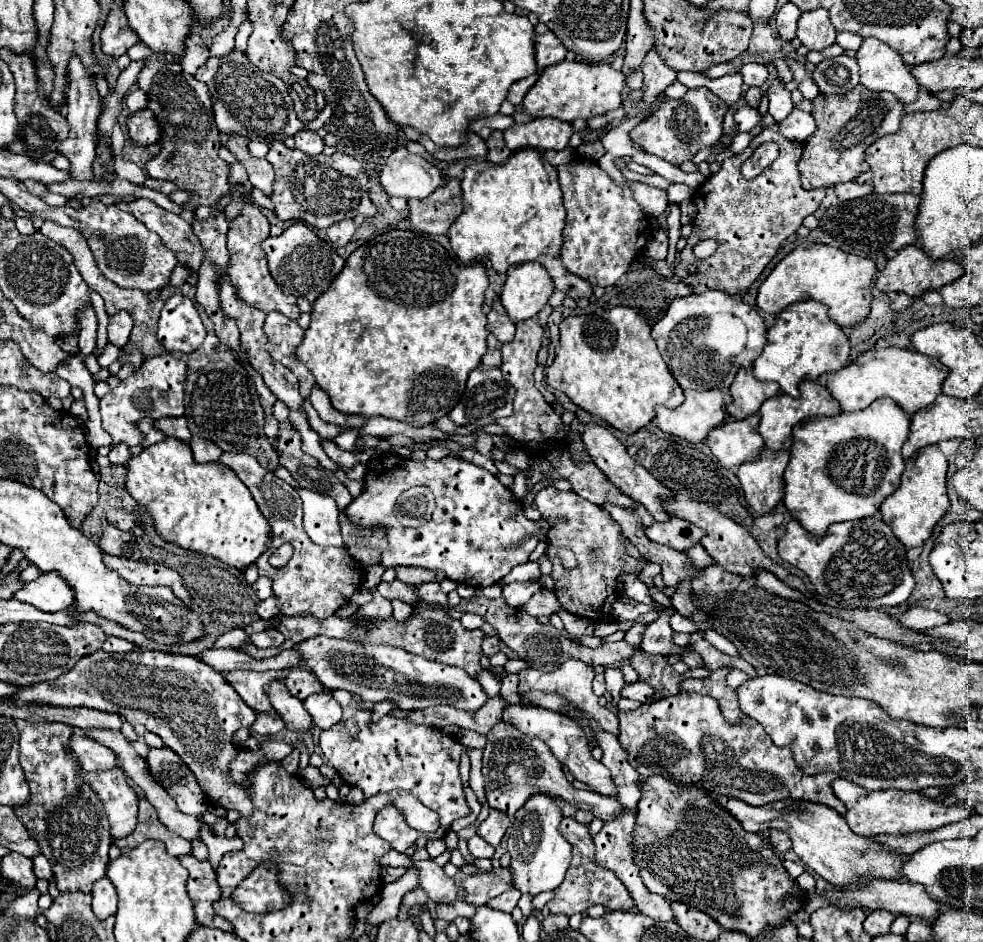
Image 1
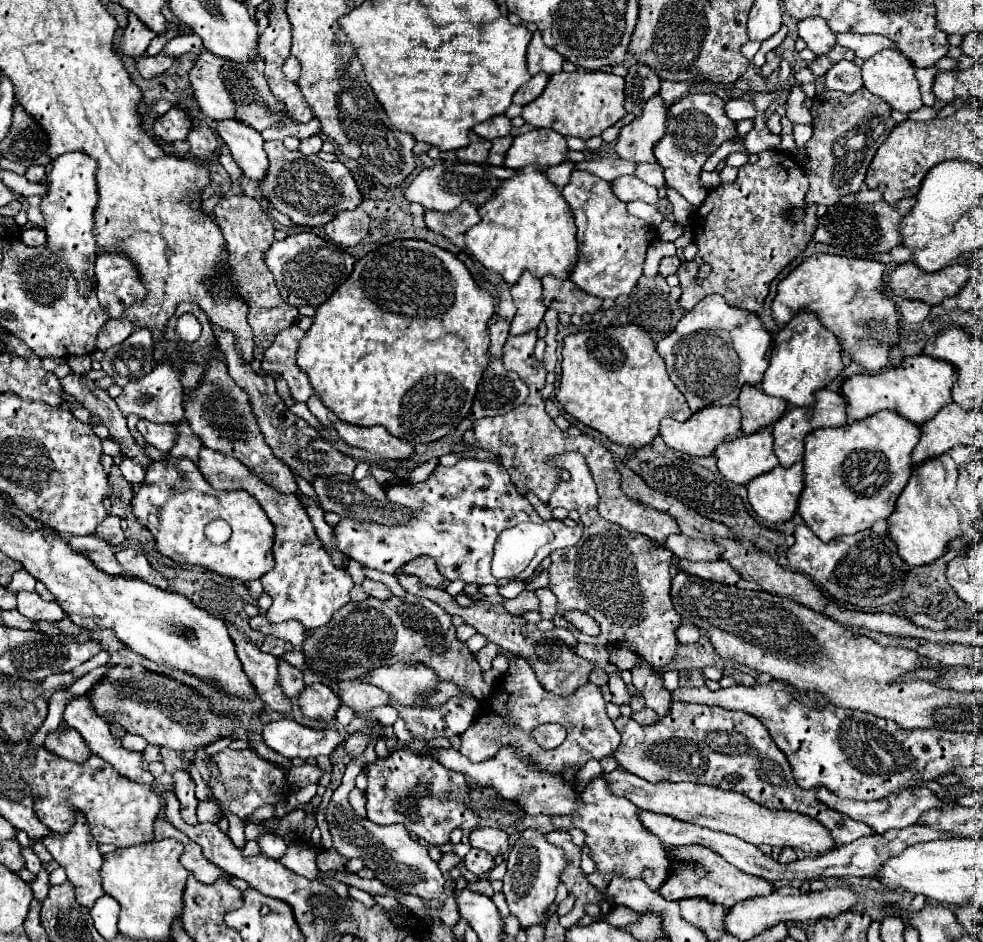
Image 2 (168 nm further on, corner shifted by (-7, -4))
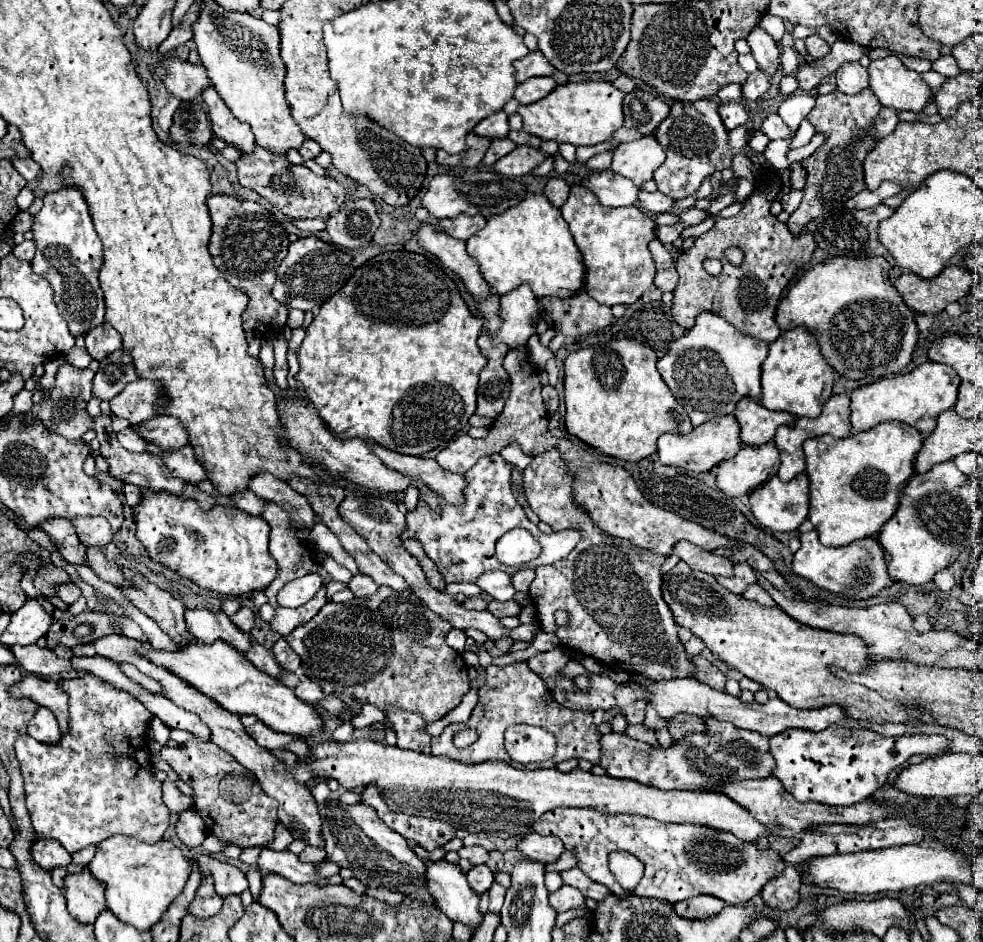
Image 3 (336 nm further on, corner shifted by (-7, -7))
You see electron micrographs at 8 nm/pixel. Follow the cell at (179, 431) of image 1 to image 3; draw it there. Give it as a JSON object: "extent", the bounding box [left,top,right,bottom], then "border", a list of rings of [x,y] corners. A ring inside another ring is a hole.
{"extent":[118,427,150,453],"border":[[[128,427],[128,429],[124,429],[122,433],[118,433],[118,441],[122,443],[124,449],[128,449],[128,451],[136,451],[136,453],[146,451],[146,447],[150,445],[146,439],[142,439],[142,437],[138,435],[136,427]]]}

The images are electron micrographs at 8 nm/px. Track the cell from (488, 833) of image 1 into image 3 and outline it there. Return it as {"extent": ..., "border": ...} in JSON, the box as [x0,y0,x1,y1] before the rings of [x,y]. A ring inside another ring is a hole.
{"extent":[458,845,490,865],"border":[[[480,845],[462,847],[462,849],[458,849],[458,855],[460,855],[460,857],[464,857],[464,859],[468,859],[468,861],[470,861],[470,863],[474,863],[474,865],[486,863],[486,861],[490,859],[490,853],[488,853],[484,847],[480,847]]]}

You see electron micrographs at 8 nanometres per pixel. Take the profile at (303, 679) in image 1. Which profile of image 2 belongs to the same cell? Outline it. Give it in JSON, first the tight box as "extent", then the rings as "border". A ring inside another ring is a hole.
{"extent":[278,660,304,696],"border":[[[280,660],[278,664],[280,664],[280,688],[284,688],[286,696],[298,696],[304,690],[302,674],[284,660]]]}

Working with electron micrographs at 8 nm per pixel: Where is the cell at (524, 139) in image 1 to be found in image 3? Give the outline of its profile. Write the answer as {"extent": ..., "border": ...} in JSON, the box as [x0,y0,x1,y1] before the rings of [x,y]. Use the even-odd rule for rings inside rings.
{"extent":[494,145,548,177],"border":[[[518,145],[514,151],[510,151],[506,157],[502,157],[494,165],[494,169],[498,173],[508,175],[508,177],[522,177],[522,175],[528,175],[540,163],[544,163],[546,157],[548,155],[542,149],[528,147],[528,145]]]}

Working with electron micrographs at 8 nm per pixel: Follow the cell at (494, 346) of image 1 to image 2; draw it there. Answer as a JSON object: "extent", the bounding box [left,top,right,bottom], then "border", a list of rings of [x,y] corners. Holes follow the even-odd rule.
{"extent":[488,318,510,356],"border":[[[496,318],[496,322],[490,324],[488,334],[490,334],[490,342],[492,342],[492,346],[490,346],[490,354],[492,356],[502,356],[502,346],[504,346],[504,342],[508,338],[508,330],[510,330],[510,322],[508,320]]]}

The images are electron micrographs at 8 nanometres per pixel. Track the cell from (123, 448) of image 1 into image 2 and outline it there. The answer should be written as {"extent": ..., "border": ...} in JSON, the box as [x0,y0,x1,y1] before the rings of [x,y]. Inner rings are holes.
{"extent":[120,458,144,488],"border":[[[124,458],[124,462],[120,464],[120,472],[124,476],[124,480],[132,486],[132,488],[140,488],[142,480],[144,480],[144,468],[138,466],[136,462]]]}

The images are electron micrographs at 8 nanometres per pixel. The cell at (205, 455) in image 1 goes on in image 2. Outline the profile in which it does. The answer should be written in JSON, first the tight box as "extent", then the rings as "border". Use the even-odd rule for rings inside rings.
{"extent":[170,420,202,462],"border":[[[186,420],[178,422],[176,428],[180,428],[180,440],[176,440],[176,444],[172,446],[170,456],[172,458],[190,458],[192,462],[198,462],[198,452],[202,448],[200,438],[196,434],[192,434],[192,428],[188,428]]]}

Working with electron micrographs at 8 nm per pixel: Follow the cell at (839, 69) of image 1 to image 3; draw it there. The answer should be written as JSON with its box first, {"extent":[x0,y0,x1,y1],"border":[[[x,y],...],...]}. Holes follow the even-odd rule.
{"extent":[836,63,868,95],"border":[[[844,63],[836,71],[836,89],[846,95],[856,95],[868,87],[868,71],[860,63]]]}

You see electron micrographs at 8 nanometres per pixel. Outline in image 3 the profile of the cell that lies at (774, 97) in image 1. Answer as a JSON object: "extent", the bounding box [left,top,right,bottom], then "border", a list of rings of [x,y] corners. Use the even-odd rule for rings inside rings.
{"extent":[748,27,780,75],"border":[[[754,27],[748,35],[748,45],[752,49],[754,59],[758,61],[758,67],[768,71],[768,75],[774,75],[780,67],[780,49],[776,45],[776,41],[762,29],[762,27]]]}

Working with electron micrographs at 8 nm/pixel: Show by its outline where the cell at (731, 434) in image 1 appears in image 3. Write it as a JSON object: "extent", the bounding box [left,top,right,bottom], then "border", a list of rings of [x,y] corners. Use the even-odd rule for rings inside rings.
{"extent":[716,441,780,497],"border":[[[772,441],[764,447],[744,445],[738,455],[716,467],[716,485],[730,497],[744,497],[774,477],[778,469],[780,457]]]}

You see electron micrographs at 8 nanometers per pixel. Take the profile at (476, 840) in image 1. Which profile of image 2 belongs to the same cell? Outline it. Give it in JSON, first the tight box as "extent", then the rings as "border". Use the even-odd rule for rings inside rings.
{"extent":[464,850,494,876],"border":[[[470,850],[464,858],[464,866],[474,874],[474,876],[480,876],[480,874],[486,874],[494,868],[494,858],[488,856],[488,852],[482,852],[482,850]]]}

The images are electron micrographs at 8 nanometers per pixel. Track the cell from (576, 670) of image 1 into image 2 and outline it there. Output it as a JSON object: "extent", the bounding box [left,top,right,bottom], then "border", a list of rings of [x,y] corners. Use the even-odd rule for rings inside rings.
{"extent":[460,656,620,774],"border":[[[514,656],[508,660],[508,670],[494,686],[492,696],[480,702],[476,720],[466,728],[466,732],[460,734],[460,738],[460,754],[468,756],[472,762],[490,760],[502,746],[513,746],[518,749],[519,757],[530,759],[532,764],[538,764],[540,770],[546,770],[550,774],[562,774],[572,764],[584,766],[592,758],[600,760],[604,756],[610,756],[620,746],[620,734],[614,728],[614,722],[606,716],[604,700],[598,686],[586,684],[568,698],[554,696],[540,686],[534,670],[522,656]],[[544,722],[556,722],[568,732],[561,746],[552,751],[542,750],[530,738],[530,730]]]}

